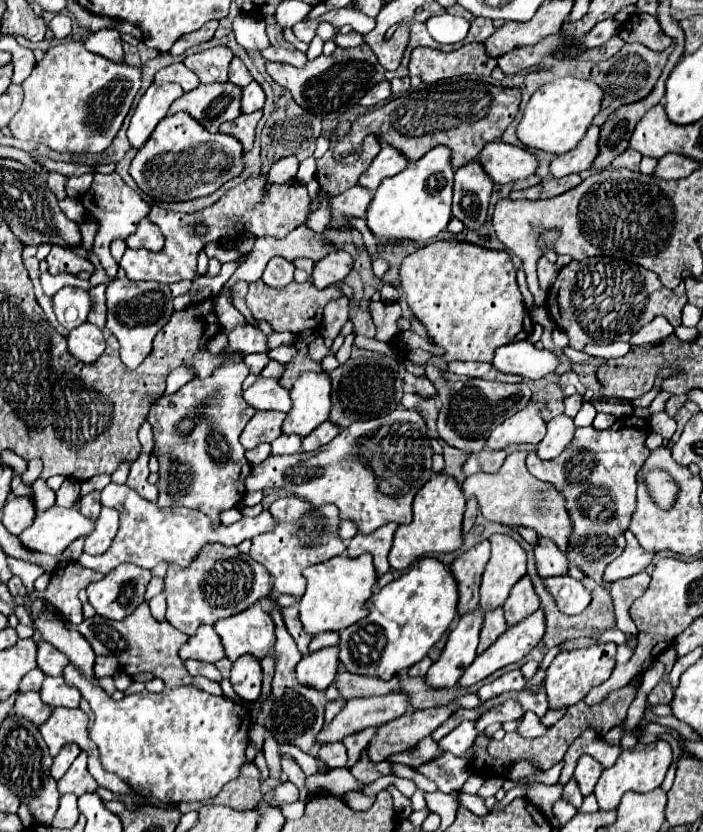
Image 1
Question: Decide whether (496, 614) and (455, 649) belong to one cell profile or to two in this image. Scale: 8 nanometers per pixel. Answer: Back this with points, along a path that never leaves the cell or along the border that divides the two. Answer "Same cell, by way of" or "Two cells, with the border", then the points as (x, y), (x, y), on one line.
Two cells, with the border (477, 655), (479, 636), (482, 630), (482, 625), (484, 624), (485, 612)

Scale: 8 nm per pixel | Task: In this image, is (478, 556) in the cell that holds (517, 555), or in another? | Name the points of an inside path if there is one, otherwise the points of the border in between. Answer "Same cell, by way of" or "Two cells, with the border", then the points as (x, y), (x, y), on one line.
Two cells, with the border (479, 606), (479, 590), (481, 587), (482, 575), (484, 574), (486, 565), (488, 564), (491, 555), (491, 543), (489, 538)

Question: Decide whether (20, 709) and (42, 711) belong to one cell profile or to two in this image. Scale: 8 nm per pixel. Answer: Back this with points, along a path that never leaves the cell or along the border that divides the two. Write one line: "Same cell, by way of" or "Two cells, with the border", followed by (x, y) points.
Same cell, by way of (31, 710)

